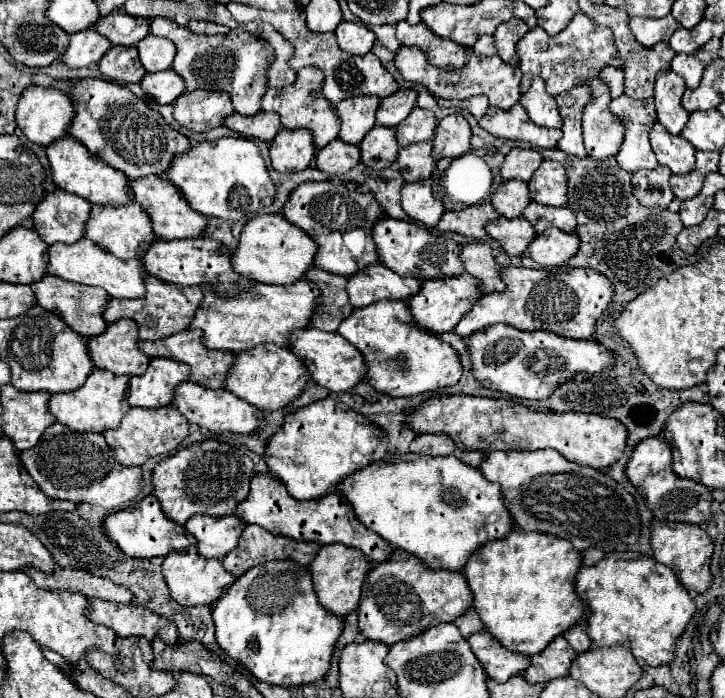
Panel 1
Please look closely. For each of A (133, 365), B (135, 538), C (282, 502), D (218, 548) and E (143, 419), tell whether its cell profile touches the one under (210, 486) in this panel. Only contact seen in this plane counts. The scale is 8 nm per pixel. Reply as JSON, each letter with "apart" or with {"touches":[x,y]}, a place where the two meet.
{"A":"apart","B":{"touches":[164,512]},"C":{"touches":[246,496]},"D":{"touches":[208,515]},"E":{"touches":[173,453]}}

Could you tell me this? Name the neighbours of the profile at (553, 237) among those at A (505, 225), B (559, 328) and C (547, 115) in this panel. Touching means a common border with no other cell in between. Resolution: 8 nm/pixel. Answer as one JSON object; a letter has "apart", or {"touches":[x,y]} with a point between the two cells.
{"A":{"touches":[529,243]},"B":{"touches":[553,266]},"C":"apart"}

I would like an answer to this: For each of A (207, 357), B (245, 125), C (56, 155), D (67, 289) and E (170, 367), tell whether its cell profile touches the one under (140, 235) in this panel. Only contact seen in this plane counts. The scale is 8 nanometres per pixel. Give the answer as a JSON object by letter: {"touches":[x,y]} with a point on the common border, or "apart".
{"A":"apart","B":"apart","C":{"touches":[112,205]},"D":"apart","E":"apart"}

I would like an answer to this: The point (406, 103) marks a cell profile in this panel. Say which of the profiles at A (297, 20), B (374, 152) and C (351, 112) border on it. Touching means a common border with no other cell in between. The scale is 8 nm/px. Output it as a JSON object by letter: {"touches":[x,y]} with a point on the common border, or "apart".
{"A":{"touches":[391,93]},"B":{"touches":[385,125]},"C":{"touches":[376,111]}}

